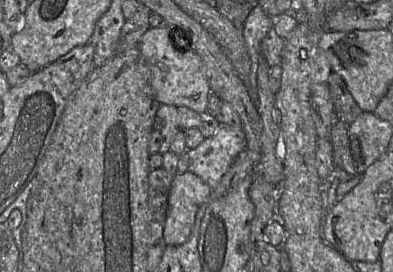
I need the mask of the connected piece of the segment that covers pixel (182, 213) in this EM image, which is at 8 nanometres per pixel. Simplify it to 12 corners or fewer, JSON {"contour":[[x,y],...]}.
{"contour":[[192,172],[170,187],[164,240],[185,243],[211,188]]}

